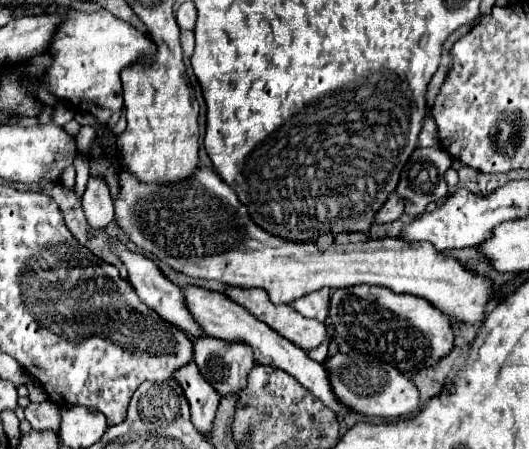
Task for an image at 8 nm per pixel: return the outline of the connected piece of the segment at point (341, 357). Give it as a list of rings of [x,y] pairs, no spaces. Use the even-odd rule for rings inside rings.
[[[337,352],[335,356],[327,356],[323,366],[329,374],[335,398],[353,412],[391,420],[397,416],[411,416],[419,410],[419,392],[415,384],[405,374],[373,356],[367,356],[363,352]]]

